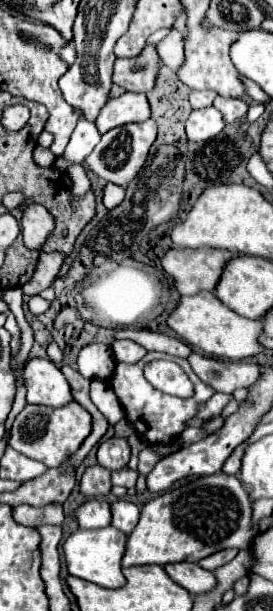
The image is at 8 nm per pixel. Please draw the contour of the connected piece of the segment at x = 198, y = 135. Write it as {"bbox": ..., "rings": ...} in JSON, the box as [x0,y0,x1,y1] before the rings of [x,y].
{"bbox":[186,107,224,141],"rings":[[[216,107],[196,109],[186,121],[186,135],[190,141],[210,141],[224,129],[224,117]]]}

